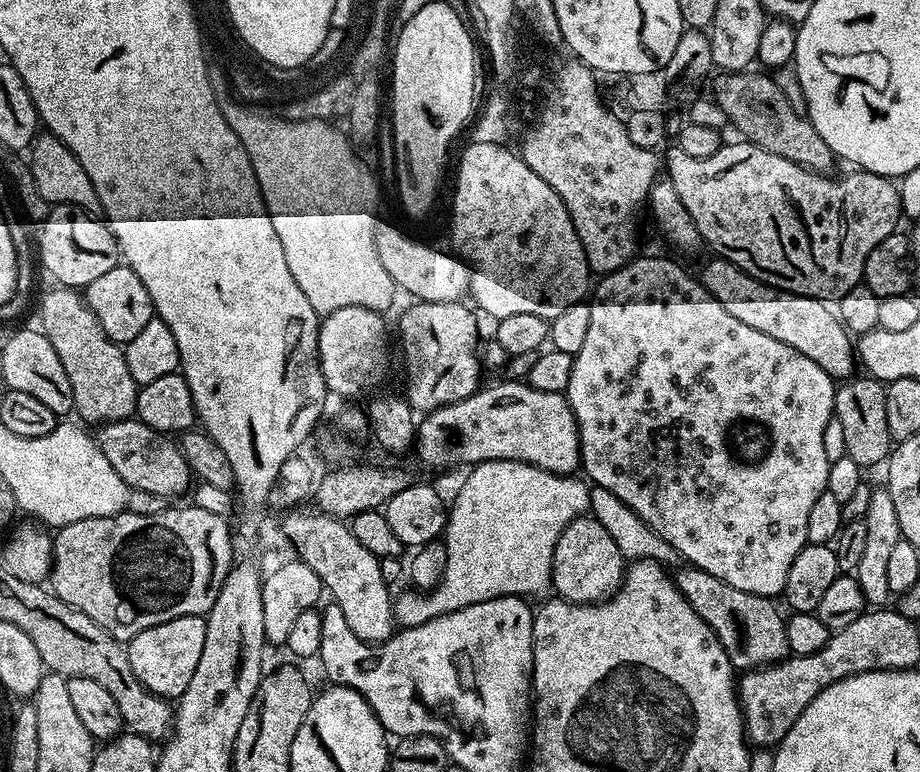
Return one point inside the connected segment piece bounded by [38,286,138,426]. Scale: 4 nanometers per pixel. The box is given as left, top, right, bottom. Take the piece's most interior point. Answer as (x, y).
(104, 392)

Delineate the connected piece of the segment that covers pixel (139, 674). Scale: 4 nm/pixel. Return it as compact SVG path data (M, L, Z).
M183 616L158 626L142 630L133 640L127 641L126 647L130 658L130 670L156 696L178 698L190 686L198 658L202 658L202 646L206 646L207 619L204 616Z

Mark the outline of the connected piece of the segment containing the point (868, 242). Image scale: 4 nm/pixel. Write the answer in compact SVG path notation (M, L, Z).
M725 143L717 152L710 154L710 158L690 158L690 154L686 154L678 146L672 146L668 152L666 174L673 180L676 190L678 190L678 198L682 200L690 217L693 218L693 222L696 223L703 243L707 246L709 244L716 251L713 253L719 259L729 260L735 268L740 268L747 276L753 276L770 286L781 288L783 292L815 296L817 300L828 302L831 301L831 296L833 298L844 296L855 284L861 283L864 279L864 267L870 250L874 250L874 246L878 246L878 242L882 242L882 238L886 238L890 233L897 231L899 224L896 223L902 220L899 187L887 176L879 176L863 170L848 170L852 172L838 177L837 180L831 180L833 178L831 175L812 172L809 168L798 166L786 158L778 158L778 154L770 154L753 144L739 143Z

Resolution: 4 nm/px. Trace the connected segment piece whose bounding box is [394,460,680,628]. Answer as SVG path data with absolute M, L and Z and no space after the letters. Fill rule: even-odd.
M488 460L484 464L475 465L471 469L472 472L464 480L464 485L460 488L460 493L456 496L456 501L451 501L450 511L448 512L448 522L442 533L442 541L446 548L446 566L445 573L442 574L440 584L432 591L412 591L404 592L401 596L397 595L394 600L395 607L395 623L400 628L413 628L414 626L422 626L422 622L430 622L430 618L438 618L442 614L450 614L454 610L462 610L466 606L474 606L474 602L486 602L490 598L502 598L503 596L519 596L521 598L533 598L539 592L549 591L552 588L552 563L554 562L554 546L558 542L558 538L562 534L562 530L566 530L566 526L570 526L570 522L574 522L579 516L585 515L588 511L595 517L600 525L605 527L606 532L610 534L610 538L614 540L618 545L618 550L623 554L627 561L634 560L653 560L656 563L662 563L666 566L679 563L680 557L672 546L661 535L649 526L648 523L643 522L642 518L638 518L636 514L625 503L618 498L615 498L614 494L608 490L593 485L589 488L589 485L585 483L583 479L576 480L575 475L571 476L559 476L554 474L550 470L542 470L538 466L533 464L527 464L526 462L518 462L517 460Z

